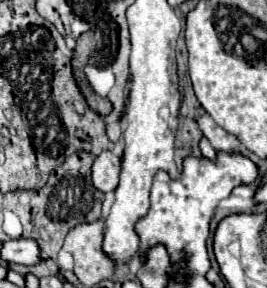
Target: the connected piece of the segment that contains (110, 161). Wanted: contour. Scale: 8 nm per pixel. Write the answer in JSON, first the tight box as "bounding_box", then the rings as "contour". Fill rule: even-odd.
{"bounding_box":[92,150,120,192],"contour":[[[110,150],[100,152],[92,164],[92,182],[100,192],[112,192],[118,184],[120,174],[120,156]]]}

